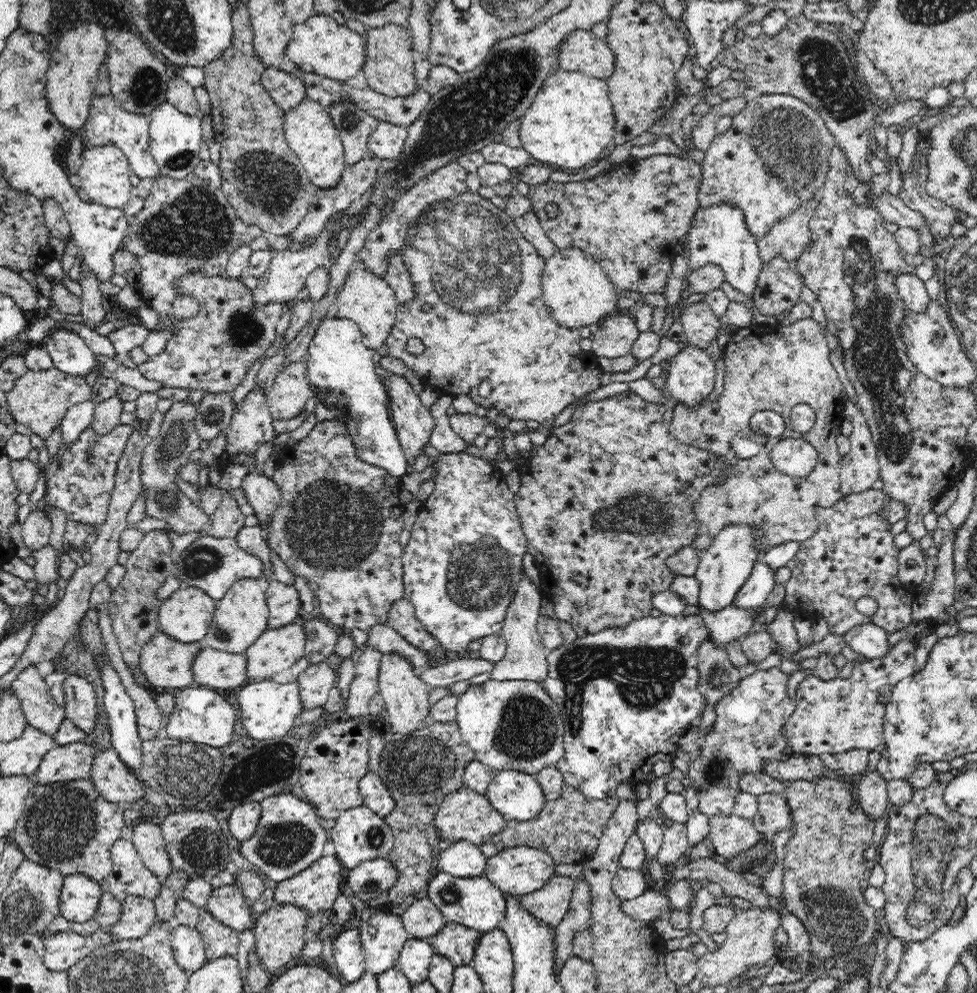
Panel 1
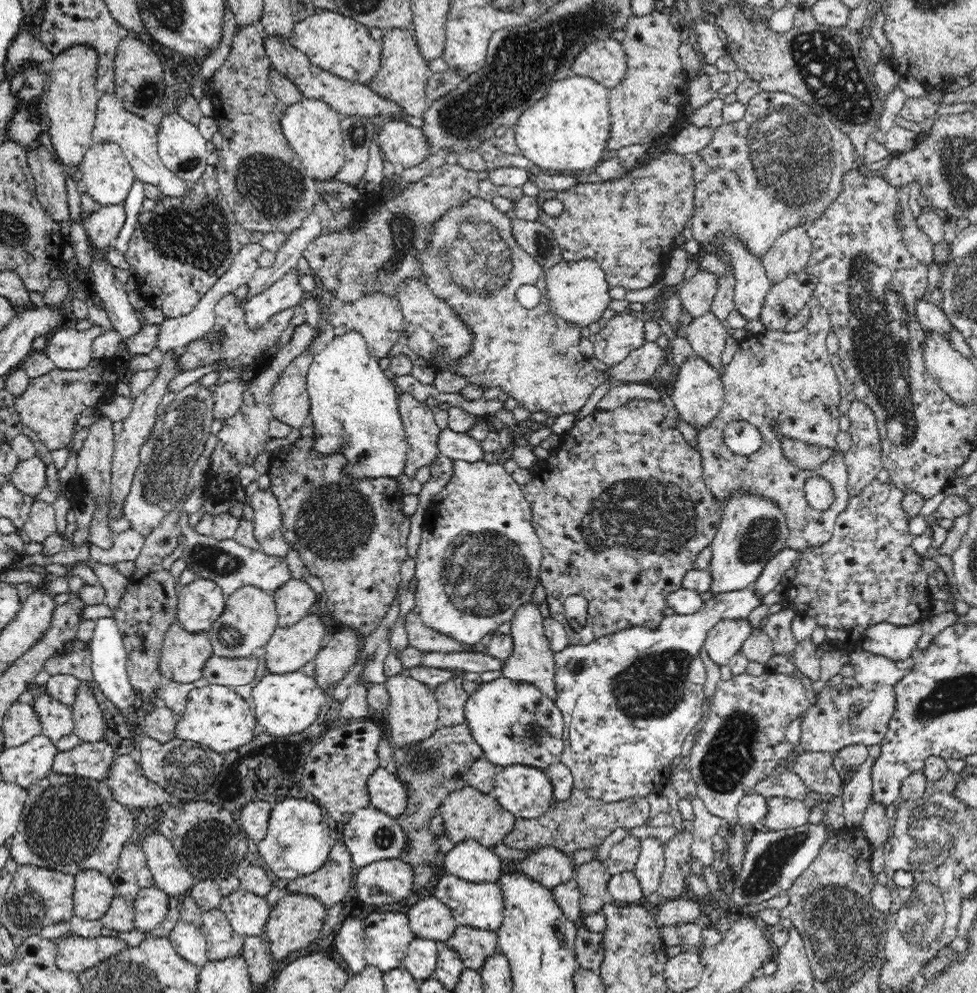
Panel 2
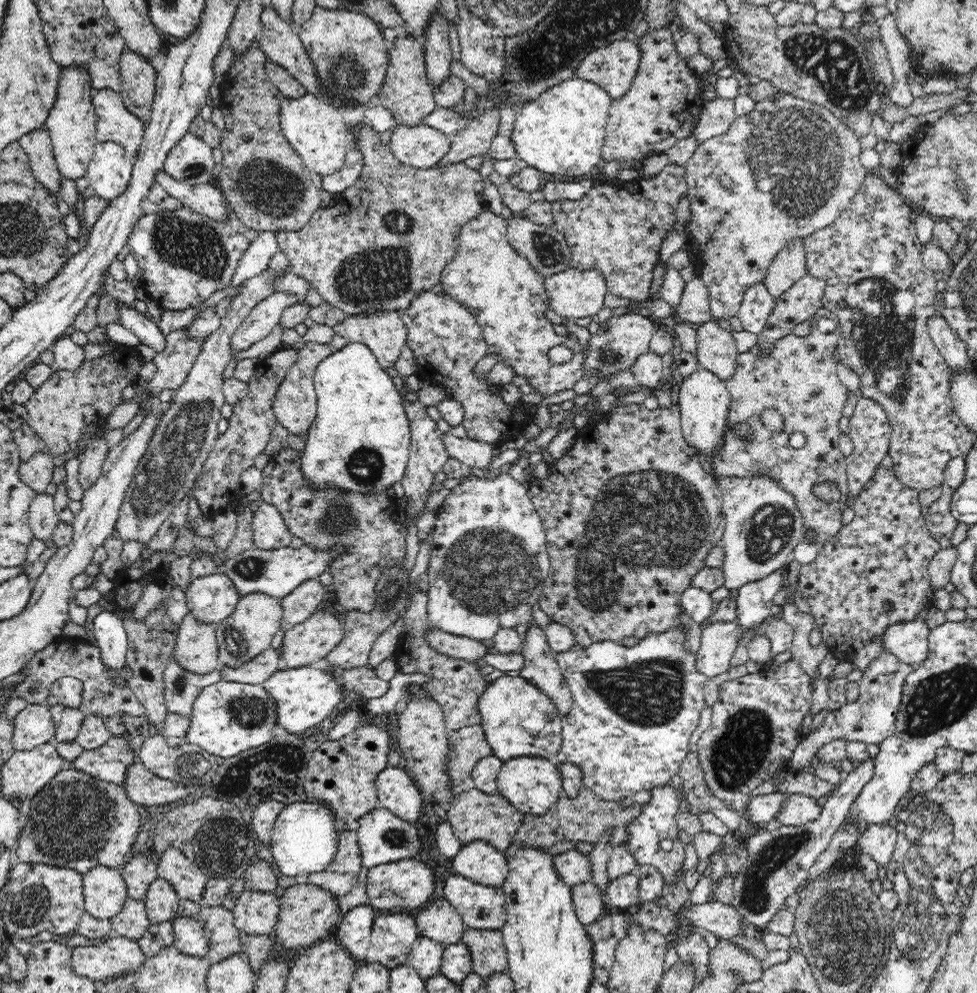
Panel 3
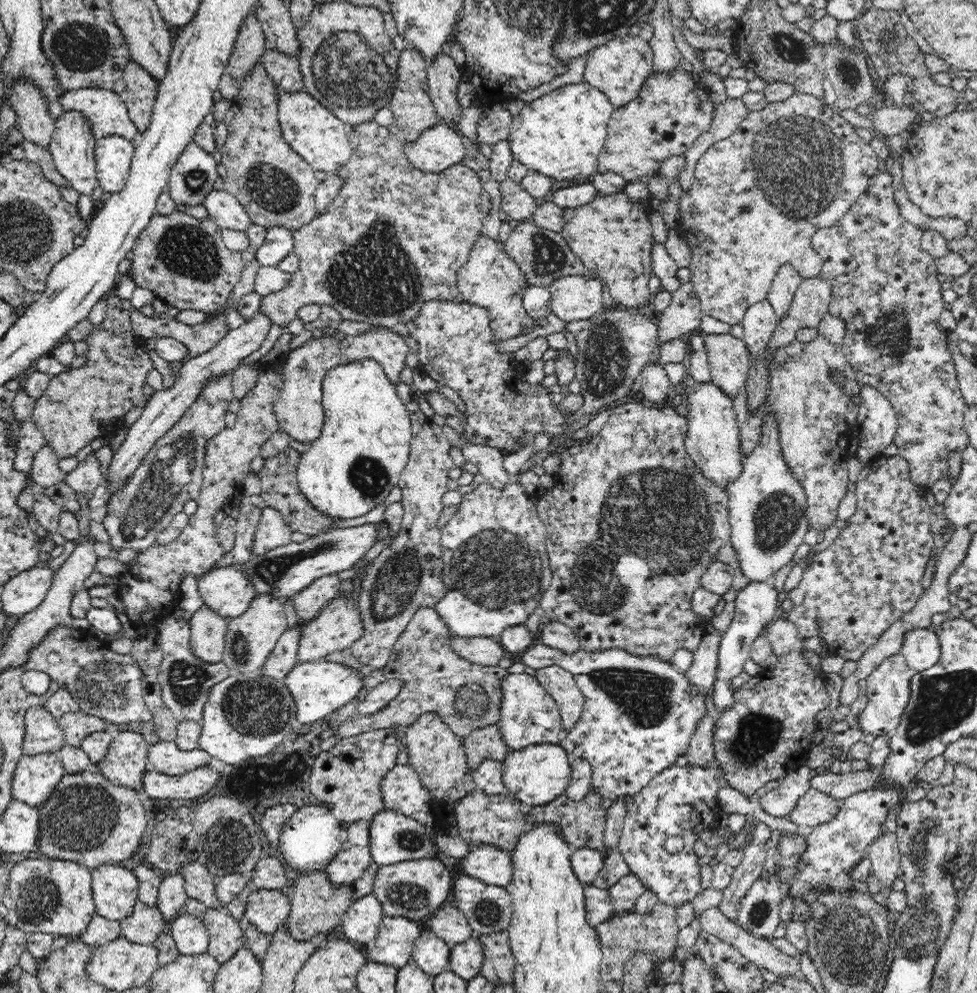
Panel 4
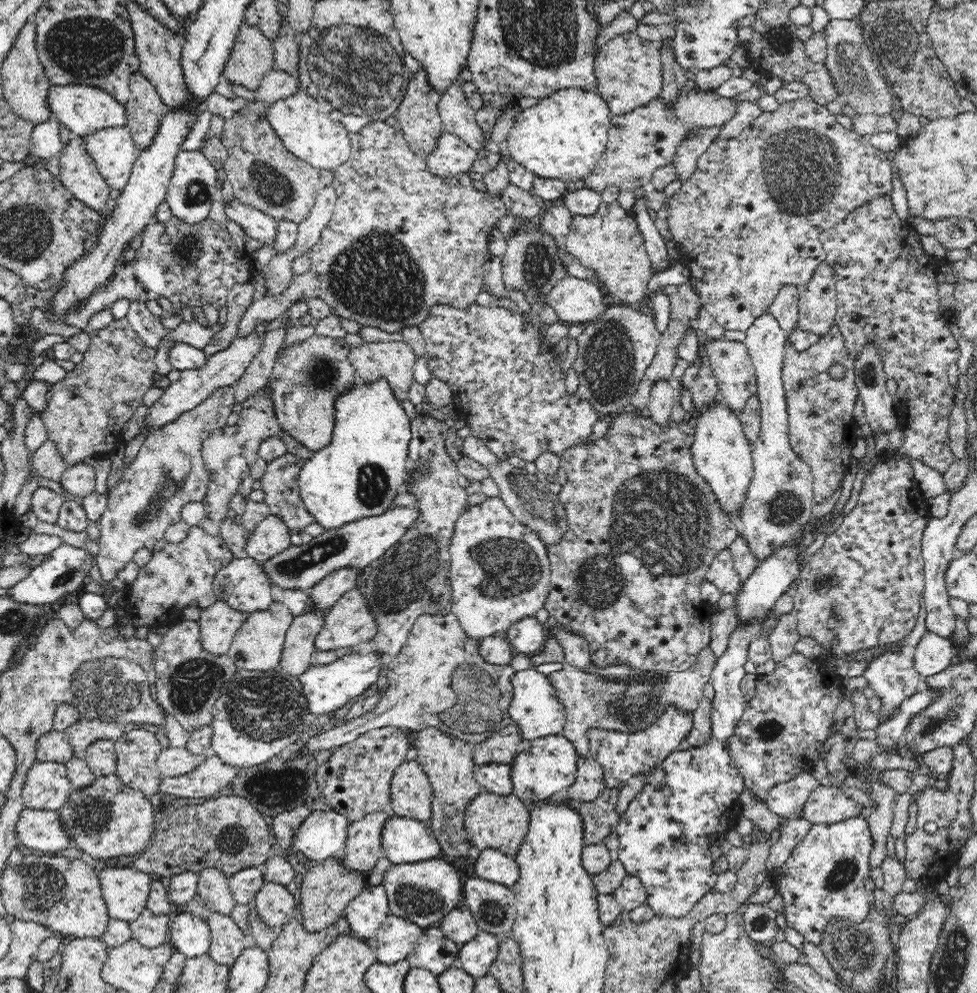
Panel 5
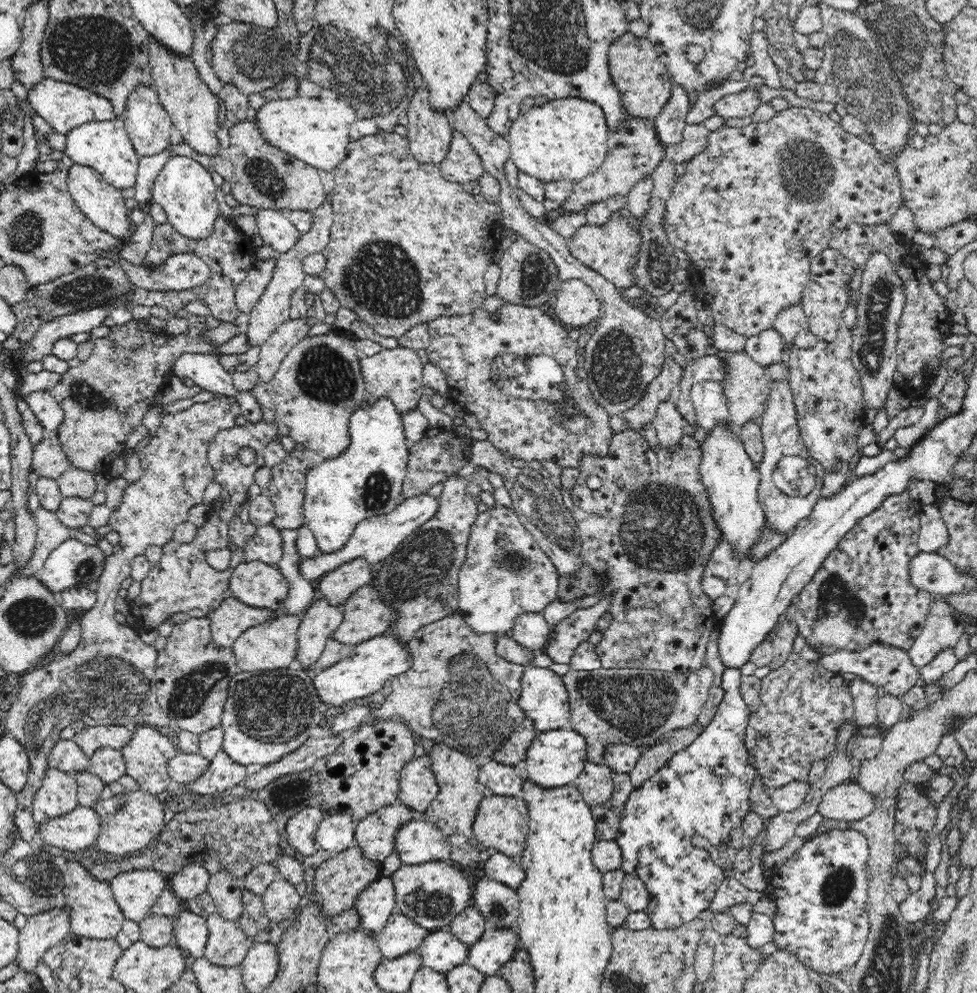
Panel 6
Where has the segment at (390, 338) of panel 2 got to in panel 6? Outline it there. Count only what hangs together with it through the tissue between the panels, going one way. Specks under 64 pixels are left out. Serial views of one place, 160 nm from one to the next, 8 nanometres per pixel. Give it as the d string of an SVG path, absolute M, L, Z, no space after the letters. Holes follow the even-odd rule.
M397 347L393 350L382 349L374 356L361 356L362 376L366 389L366 404L371 405L379 398L388 397L401 415L417 408L424 396L423 364L414 349Z

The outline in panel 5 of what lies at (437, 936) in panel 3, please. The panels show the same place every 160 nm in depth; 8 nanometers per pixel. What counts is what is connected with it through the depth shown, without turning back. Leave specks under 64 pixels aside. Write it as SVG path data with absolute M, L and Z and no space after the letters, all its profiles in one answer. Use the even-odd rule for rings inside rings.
M463 904L456 907L456 910L452 910L446 918L442 919L438 927L459 946L470 942L480 932L480 927L472 912Z

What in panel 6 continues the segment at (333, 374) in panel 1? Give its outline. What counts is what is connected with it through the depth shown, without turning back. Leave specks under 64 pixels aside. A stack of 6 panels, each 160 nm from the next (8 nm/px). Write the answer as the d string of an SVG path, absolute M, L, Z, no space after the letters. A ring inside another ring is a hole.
M388 397L379 398L371 405L364 404L350 417L350 446L336 458L326 459L321 465L313 466L305 478L304 523L317 540L317 550L330 554L338 552L352 536L360 521L383 515L394 510L404 499L401 498L402 482L406 478L409 460L409 443L402 427L402 415Z

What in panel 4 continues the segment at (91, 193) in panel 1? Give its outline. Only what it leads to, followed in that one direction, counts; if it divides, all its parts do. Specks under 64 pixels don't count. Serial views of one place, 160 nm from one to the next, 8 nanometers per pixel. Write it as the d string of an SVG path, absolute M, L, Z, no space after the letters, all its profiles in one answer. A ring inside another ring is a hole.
M117 135L95 143L95 164L99 189L112 194L122 191L129 178L135 149L129 139Z

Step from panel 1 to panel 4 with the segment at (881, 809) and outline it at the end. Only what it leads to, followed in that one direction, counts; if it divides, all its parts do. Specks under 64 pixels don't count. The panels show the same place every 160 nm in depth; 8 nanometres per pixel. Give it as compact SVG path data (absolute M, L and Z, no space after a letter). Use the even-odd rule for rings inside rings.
M888 831L870 843L867 860L870 860L872 872L885 893L892 890L894 881L898 878L900 859L899 844L894 833Z

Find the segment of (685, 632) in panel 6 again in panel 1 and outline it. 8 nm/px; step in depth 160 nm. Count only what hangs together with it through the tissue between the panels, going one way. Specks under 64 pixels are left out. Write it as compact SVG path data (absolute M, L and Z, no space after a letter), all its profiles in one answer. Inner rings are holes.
M631 389L603 401L588 402L575 408L567 424L547 430L548 439L545 444L542 447L532 447L527 462L520 470L521 485L515 493L515 501L523 526L522 530L528 541L528 553L532 554L536 561L544 591L554 604L557 619L568 621L578 638L610 628L628 626L630 622L652 616L653 594L668 590L678 576L667 567L666 560L684 547L692 546L697 539L694 503L701 497L701 492L706 486L725 480L722 477L722 463L712 453L679 442L671 431L672 420L674 420L672 407L648 402Z

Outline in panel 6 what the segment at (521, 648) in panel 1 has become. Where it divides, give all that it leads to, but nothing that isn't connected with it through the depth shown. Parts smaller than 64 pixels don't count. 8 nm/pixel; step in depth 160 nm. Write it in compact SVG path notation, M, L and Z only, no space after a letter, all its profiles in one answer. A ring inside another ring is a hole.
M603 667L569 671L561 677L569 695L568 727L584 736L588 745L588 761L596 765L604 765L605 750L609 746L624 743L648 748L674 729L695 724L714 682L714 673L709 667L700 667L698 671Z

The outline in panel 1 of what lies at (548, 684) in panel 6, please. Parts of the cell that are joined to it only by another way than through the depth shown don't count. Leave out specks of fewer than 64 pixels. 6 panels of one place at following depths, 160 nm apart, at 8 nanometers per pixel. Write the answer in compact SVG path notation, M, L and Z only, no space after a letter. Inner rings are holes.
M486 680L460 695L456 710L464 744L474 749L475 760L495 772L516 770L534 776L547 767L557 767L564 756L560 709L538 682Z

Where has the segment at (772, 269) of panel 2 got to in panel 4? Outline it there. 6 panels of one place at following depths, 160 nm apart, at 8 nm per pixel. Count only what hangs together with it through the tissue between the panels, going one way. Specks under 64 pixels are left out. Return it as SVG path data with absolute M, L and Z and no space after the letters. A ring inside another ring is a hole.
M784 265L778 269L766 300L772 305L780 321L787 315L794 295L802 282L799 272L792 268L792 265Z

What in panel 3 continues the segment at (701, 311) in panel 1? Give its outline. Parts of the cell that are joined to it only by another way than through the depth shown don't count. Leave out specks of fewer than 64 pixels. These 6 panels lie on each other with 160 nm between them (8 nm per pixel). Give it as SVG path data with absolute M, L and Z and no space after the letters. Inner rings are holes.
M710 320L702 323L696 332L697 362L726 382L734 376L737 365L736 341L731 331L724 330Z

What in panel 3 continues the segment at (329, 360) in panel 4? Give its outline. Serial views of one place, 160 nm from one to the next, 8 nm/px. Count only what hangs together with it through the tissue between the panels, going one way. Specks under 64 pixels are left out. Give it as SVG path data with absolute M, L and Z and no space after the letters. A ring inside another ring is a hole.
M302 342L297 347L296 360L283 378L273 400L273 411L277 422L287 428L289 434L298 435L299 437L309 434L317 413L317 394L313 381L315 368L322 359L331 354L330 344Z

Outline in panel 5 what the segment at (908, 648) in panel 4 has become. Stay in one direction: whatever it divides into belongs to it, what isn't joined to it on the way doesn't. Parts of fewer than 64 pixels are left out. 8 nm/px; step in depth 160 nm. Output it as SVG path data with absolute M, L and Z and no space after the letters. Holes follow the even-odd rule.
M927 632L916 648L914 667L927 678L950 668L954 656L957 656L957 648L951 639Z

